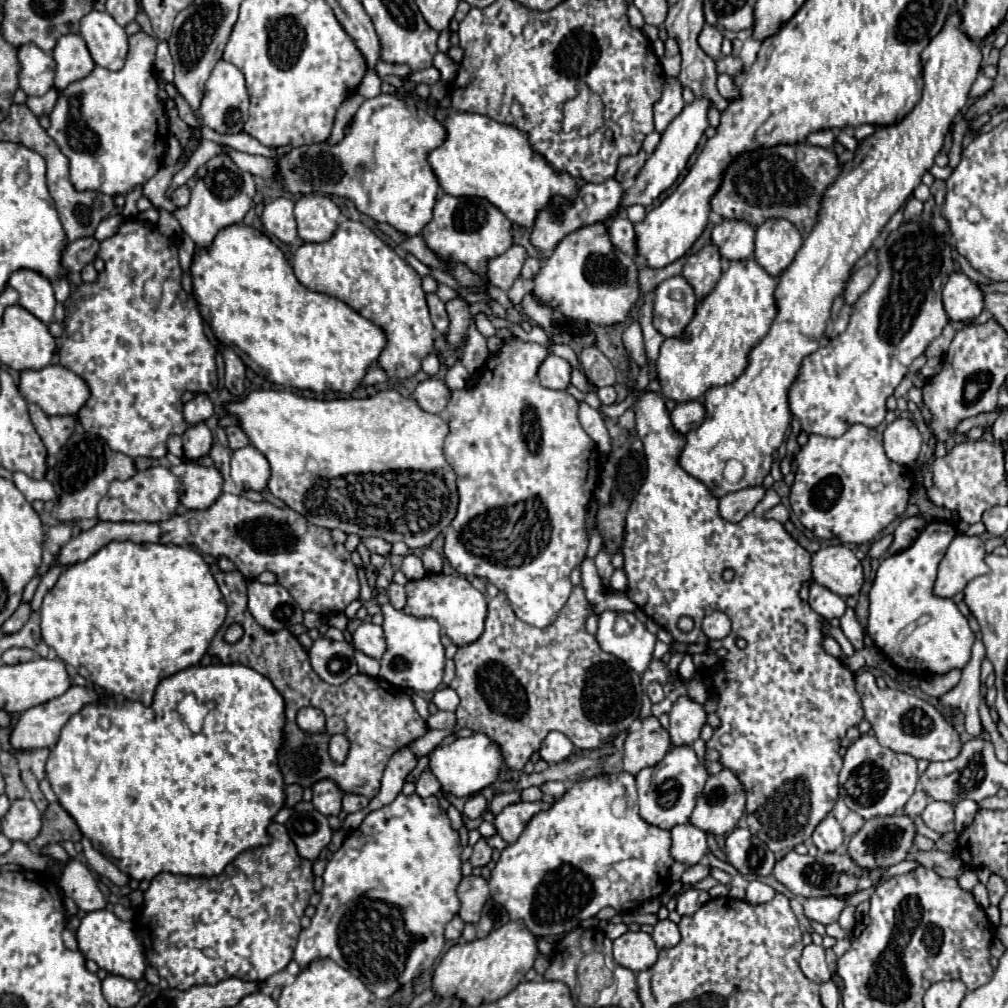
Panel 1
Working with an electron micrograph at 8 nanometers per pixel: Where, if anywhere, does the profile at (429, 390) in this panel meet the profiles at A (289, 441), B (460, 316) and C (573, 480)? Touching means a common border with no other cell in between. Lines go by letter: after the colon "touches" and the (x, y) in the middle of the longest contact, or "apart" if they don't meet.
A: touches (425, 409)
B: apart
C: touches (449, 401)

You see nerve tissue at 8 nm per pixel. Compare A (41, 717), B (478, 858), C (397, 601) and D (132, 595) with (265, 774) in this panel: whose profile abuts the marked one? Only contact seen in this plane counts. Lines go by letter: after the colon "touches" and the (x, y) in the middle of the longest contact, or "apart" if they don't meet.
A: touches (69, 719)
B: apart
C: apart
D: touches (157, 686)

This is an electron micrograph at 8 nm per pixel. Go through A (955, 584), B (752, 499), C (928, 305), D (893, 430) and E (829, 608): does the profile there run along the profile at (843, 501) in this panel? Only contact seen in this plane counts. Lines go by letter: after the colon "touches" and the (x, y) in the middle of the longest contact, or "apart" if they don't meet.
A: apart
B: apart
C: touches (844, 433)
D: touches (889, 458)
E: apart

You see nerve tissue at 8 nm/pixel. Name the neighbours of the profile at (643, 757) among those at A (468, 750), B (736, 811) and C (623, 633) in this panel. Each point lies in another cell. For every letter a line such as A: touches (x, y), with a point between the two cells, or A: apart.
A: apart
B: apart
C: apart

